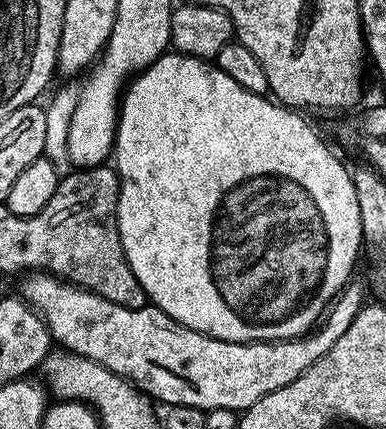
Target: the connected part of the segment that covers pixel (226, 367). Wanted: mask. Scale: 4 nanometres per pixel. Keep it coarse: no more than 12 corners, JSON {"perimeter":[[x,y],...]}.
{"perimeter":[[57,275],[21,298],[59,348],[170,407],[241,413],[312,369],[364,306],[229,343]]}

